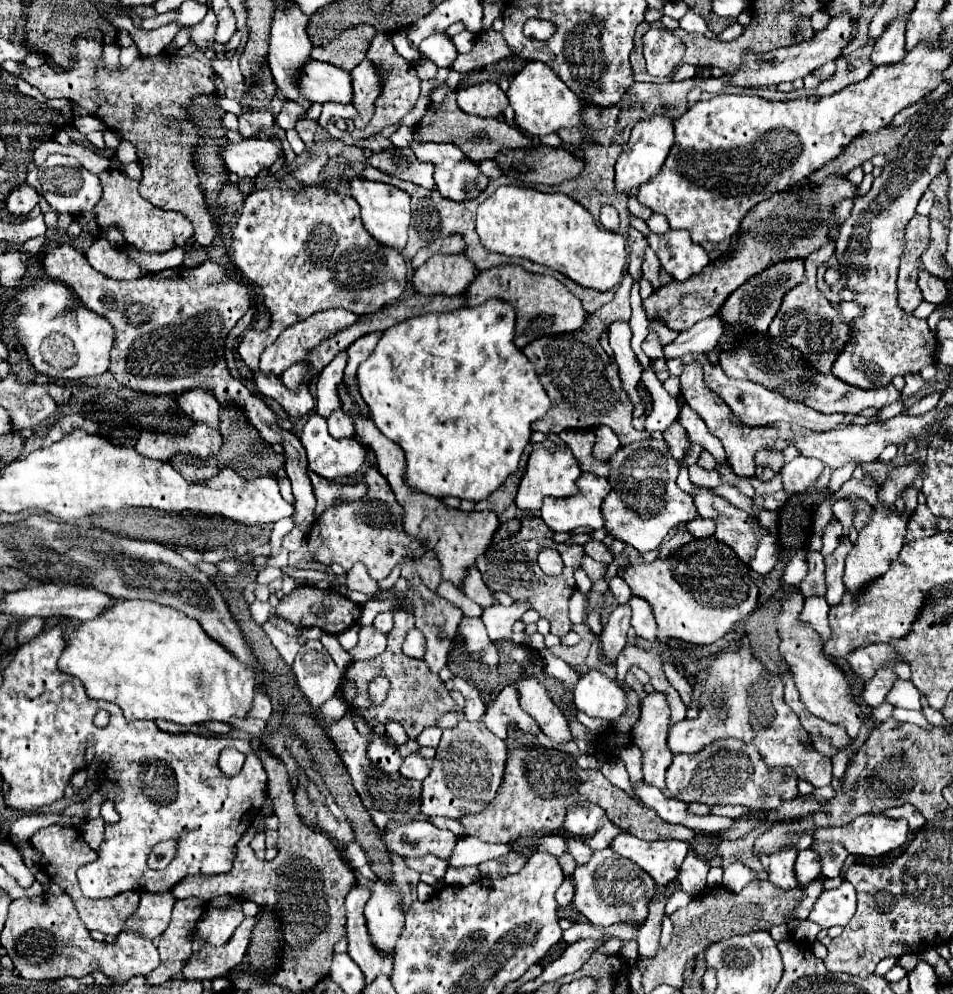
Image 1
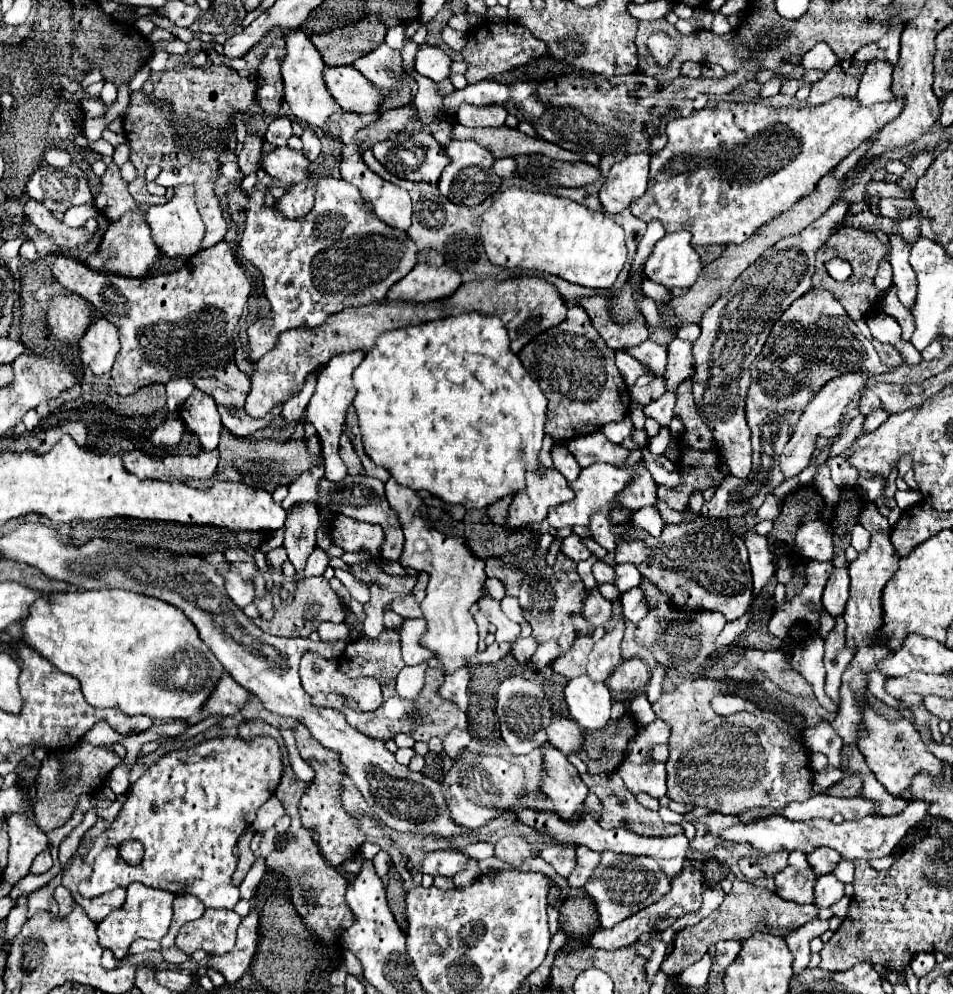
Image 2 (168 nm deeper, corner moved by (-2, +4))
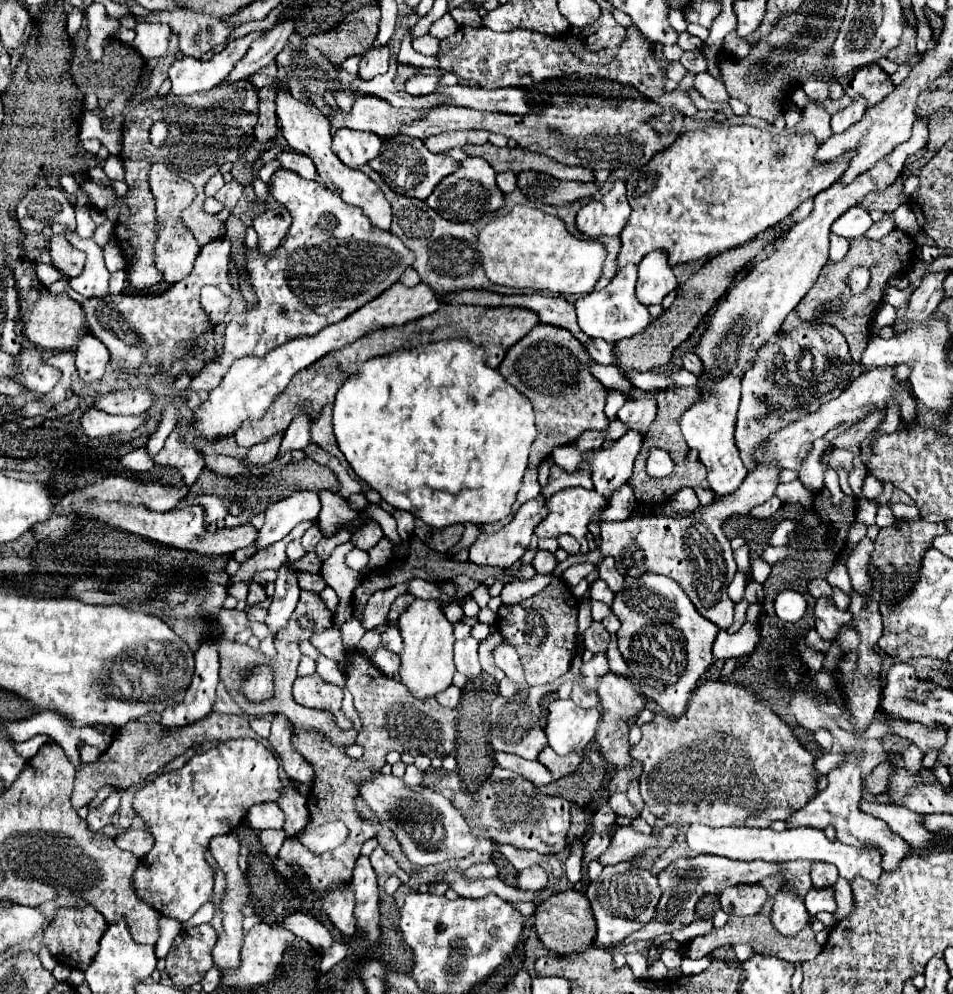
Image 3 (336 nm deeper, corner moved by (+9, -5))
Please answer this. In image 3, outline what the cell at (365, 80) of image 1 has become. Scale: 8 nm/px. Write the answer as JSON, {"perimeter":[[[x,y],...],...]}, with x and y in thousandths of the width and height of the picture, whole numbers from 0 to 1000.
{"perimeter":[[[398,46],[398,48],[389,48],[379,64],[377,64],[377,74],[379,78],[393,78],[396,74],[404,74],[408,68],[408,48],[406,46]]]}

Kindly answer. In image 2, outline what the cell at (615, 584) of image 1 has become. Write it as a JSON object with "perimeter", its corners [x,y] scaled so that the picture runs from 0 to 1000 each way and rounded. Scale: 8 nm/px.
{"perimeter":[[[659,566],[646,568],[644,574],[646,574],[646,585],[644,585],[644,589],[648,591],[651,597],[657,597],[657,595],[663,593],[663,591],[669,591],[672,585],[674,585],[674,578],[669,576],[669,572],[667,572],[665,568],[659,568]]]}

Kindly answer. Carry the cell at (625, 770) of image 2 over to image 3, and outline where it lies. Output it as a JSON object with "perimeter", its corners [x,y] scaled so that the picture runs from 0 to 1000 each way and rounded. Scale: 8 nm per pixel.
{"perimeter":[[[647,797],[639,803],[639,811],[641,815],[647,819],[647,821],[654,821],[654,823],[668,823],[668,817],[660,811],[660,805],[656,803],[654,797]]]}

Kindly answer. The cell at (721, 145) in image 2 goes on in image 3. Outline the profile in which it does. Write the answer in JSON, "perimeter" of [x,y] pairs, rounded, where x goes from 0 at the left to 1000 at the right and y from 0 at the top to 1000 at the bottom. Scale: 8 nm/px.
{"perimeter":[[[752,125],[742,131],[721,133],[710,139],[702,149],[687,155],[679,167],[662,175],[658,181],[658,199],[664,209],[658,227],[650,241],[652,252],[647,256],[647,272],[654,268],[671,266],[677,256],[685,252],[698,252],[702,268],[721,266],[738,258],[752,258],[765,249],[786,243],[792,235],[803,233],[811,225],[828,217],[841,203],[855,199],[868,191],[887,173],[887,163],[874,163],[874,167],[857,167],[853,155],[857,143],[851,135],[817,135],[811,137],[805,131],[790,127],[763,127]]]}

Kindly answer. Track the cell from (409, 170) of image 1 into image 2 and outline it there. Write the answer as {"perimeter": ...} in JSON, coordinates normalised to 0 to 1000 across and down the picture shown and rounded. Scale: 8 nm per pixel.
{"perimeter":[[[445,118],[445,134],[439,134],[439,136],[424,136],[422,140],[416,140],[416,142],[401,142],[401,144],[395,144],[390,148],[390,154],[392,158],[409,172],[409,174],[416,174],[416,178],[424,178],[424,180],[430,180],[430,182],[447,182],[447,184],[453,184],[458,186],[460,184],[460,178],[462,174],[466,172],[466,168],[472,164],[468,154],[464,152],[464,148],[458,144],[458,140],[451,136],[451,118]]]}

